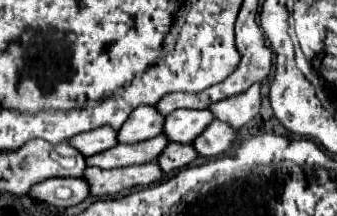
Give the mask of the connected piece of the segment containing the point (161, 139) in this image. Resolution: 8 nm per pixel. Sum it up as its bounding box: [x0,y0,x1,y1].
[85,134,167,168]

